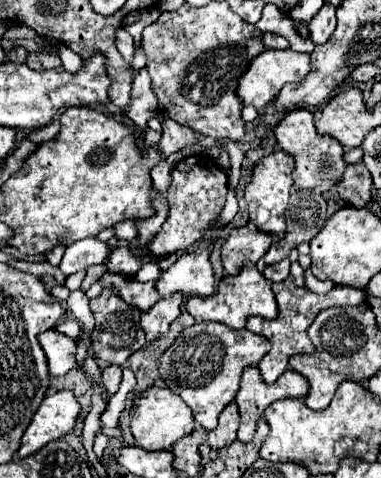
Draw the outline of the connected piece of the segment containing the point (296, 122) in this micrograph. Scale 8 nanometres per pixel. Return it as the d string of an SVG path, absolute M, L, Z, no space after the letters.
M294 109L292 113L288 113L274 127L274 135L276 135L278 145L288 155L292 155L294 161L296 161L296 167L292 171L294 187L326 193L326 191L330 191L332 185L338 185L340 183L342 173L348 167L348 163L344 161L344 149L342 149L342 145L334 137L324 137L324 135L318 135L316 133L314 119L312 119L312 113L310 111L306 111L306 109Z

